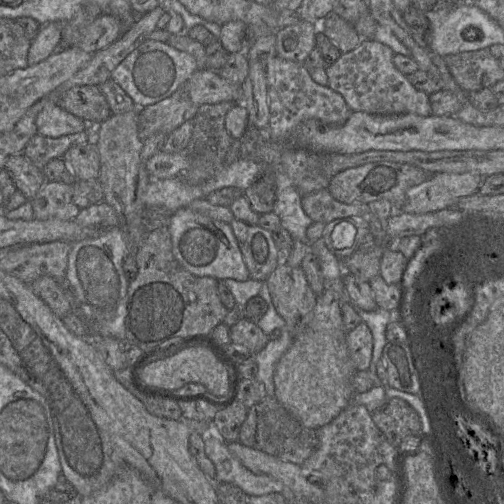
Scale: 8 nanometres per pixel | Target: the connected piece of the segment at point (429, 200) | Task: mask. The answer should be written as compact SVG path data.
M474 173L431 174L423 183L414 186L407 191L405 202L400 205L400 210L396 212L423 214L453 207L461 198L478 192L483 179L482 176Z

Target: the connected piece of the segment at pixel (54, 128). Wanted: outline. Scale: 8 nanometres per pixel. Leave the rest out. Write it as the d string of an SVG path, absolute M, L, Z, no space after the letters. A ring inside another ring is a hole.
M46 102L36 117L39 134L57 138L68 134L75 134L88 129L88 124L67 112L56 102Z

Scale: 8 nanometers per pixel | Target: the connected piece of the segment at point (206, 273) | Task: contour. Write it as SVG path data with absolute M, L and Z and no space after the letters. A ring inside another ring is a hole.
M184 207L171 215L168 229L175 259L194 276L211 277L217 281L233 279L245 282L249 279L249 272L229 223L211 219Z

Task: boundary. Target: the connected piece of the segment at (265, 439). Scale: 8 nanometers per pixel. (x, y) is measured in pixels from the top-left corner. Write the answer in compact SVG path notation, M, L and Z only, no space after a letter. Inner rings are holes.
M267 395L262 401L248 409L241 425L238 441L278 459L302 465L318 448L317 432L304 427L275 398Z

